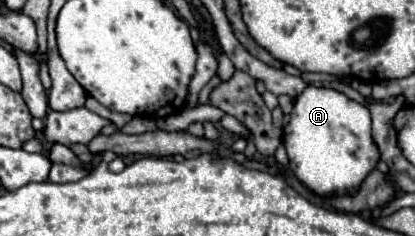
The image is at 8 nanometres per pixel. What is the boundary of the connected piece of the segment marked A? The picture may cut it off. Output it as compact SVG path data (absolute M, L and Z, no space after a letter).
M306 86L304 92L296 96L290 122L284 126L284 146L290 158L290 170L320 196L358 190L360 182L380 160L380 152L372 142L370 124L368 106L350 100L334 88Z

